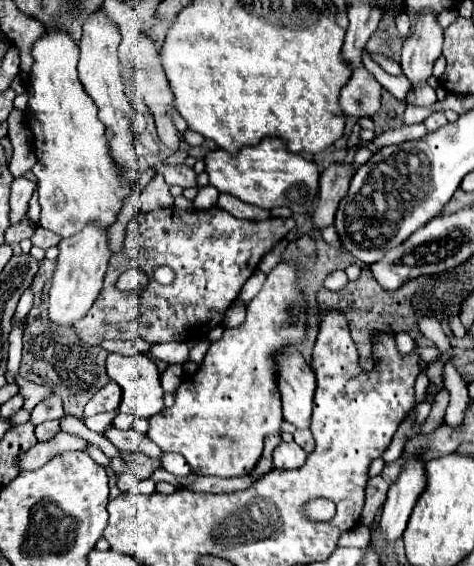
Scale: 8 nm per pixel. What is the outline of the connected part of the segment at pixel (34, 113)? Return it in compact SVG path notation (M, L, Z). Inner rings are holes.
M45 24L45 34L33 42L31 56L31 98L27 102L27 116L31 120L37 158L33 174L39 178L39 226L63 238L79 232L91 220L109 228L117 220L125 198L137 190L137 184L125 186L119 178L119 170L115 170L115 162L109 162L105 126L97 118L95 102L91 102L77 78L79 46L63 26Z

